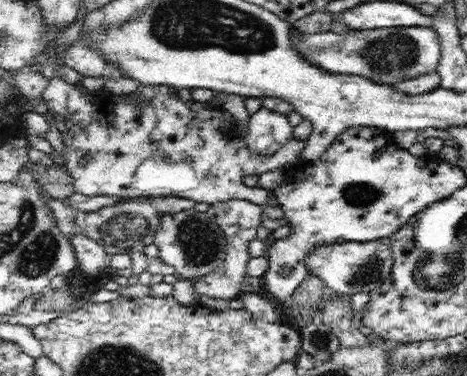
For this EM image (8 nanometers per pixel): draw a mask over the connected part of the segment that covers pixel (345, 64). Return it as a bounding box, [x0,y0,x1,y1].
[295,26,440,85]

